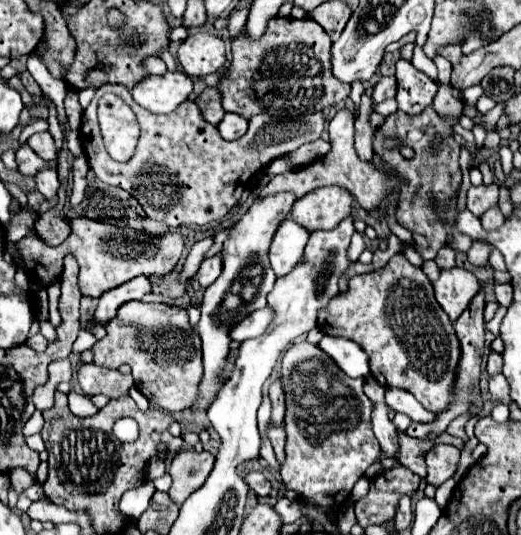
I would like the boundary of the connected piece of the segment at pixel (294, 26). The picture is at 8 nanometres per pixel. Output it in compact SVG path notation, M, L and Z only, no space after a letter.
M273 17L267 23L265 35L259 41L249 41L245 27L233 41L233 61L227 71L227 75L217 85L217 91L221 95L223 109L229 113L243 115L245 119L251 119L253 115L267 113L275 117L293 117L293 115L305 115L313 111L323 111L325 107L343 101L349 97L351 87L345 87L343 83L337 83L333 79L331 67L329 67L329 47L331 37L325 33L325 29L315 23L313 19L291 19L291 17Z

